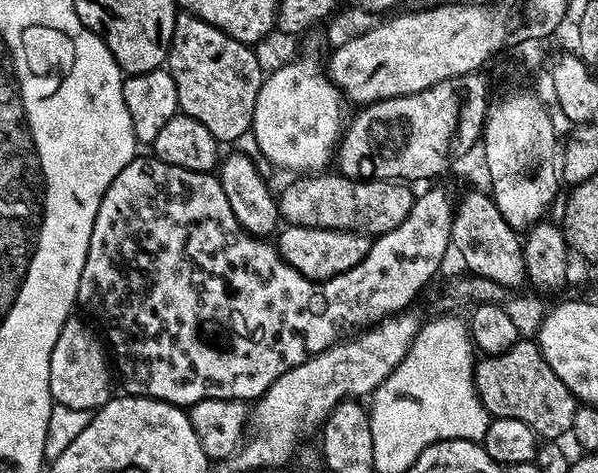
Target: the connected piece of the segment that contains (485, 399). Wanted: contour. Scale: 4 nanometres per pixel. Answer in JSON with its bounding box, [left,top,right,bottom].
[473,341,579,441]

